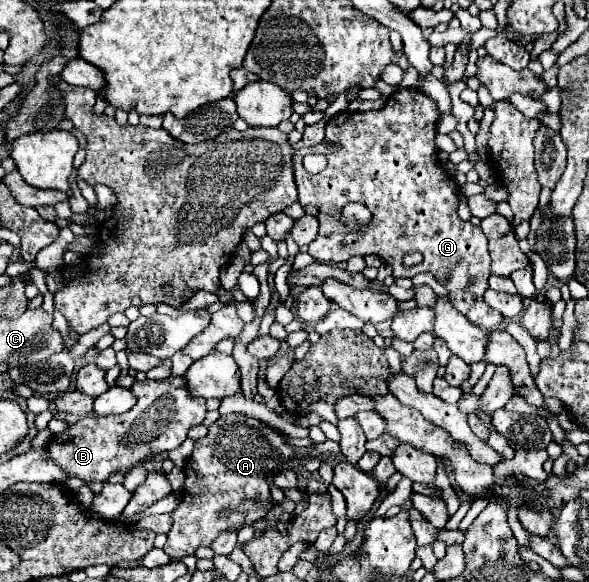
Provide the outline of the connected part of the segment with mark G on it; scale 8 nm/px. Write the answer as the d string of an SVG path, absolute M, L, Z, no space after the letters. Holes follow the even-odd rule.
M397 89L379 111L367 111L367 113L351 113L343 111L327 121L325 127L325 139L327 141L341 141L343 149L333 153L331 149L311 149L315 153L325 153L329 163L325 171L311 175L303 167L303 157L309 153L297 151L293 155L293 171L295 171L295 183L299 189L299 203L305 209L305 213L315 215L319 219L319 233L315 237L315 243L309 243L309 255L317 259L319 263L329 261L347 261L353 255L379 255L387 265L393 267L393 277L415 277L421 271L429 271L437 277L437 281L447 289L451 303L459 313L463 313L471 323L483 327L483 331L493 331L503 321L503 315L499 311L491 309L483 301L483 293L487 291L487 279L489 279L489 267L491 267L491 255L487 251L487 237L483 231L467 221L461 221L457 217L457 185L455 181L441 169L437 157L435 157L435 133L437 133L437 119L439 111L431 97L425 93L419 93L419 89ZM349 201L361 201L365 203L371 213L373 221L367 225L367 229L361 235L351 235L345 231L343 223L339 221L339 211ZM409 251L421 251L423 261L411 269L403 265L403 257Z

